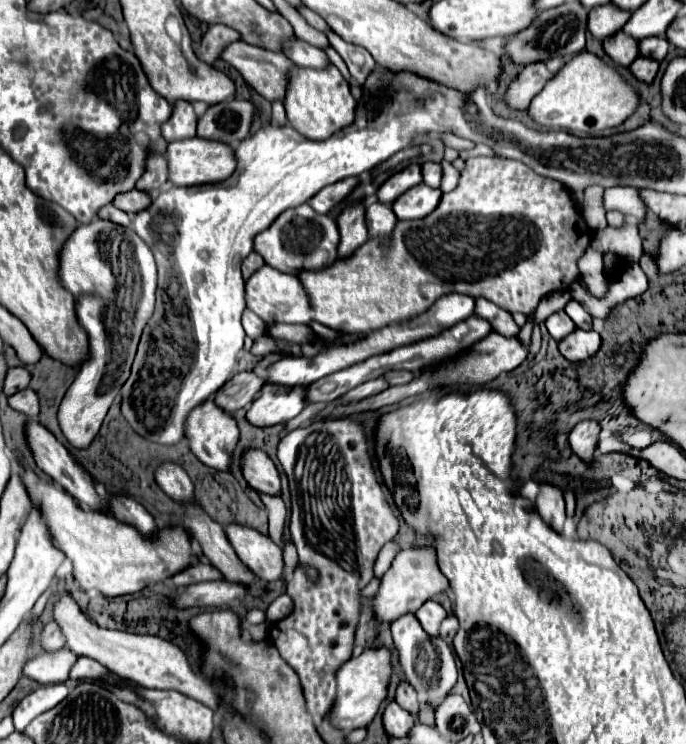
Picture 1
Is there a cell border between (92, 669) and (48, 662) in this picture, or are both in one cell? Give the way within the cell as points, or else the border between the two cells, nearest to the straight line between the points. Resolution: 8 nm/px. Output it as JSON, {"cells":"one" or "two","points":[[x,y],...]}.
{"cells":"two","points":[[70,682],[69,676],[71,668],[74,667],[75,660],[78,660],[80,657]]}

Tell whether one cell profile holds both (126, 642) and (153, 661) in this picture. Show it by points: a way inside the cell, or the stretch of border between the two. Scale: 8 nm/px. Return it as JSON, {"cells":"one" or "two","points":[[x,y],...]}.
{"cells":"one","points":[[154,654]]}

